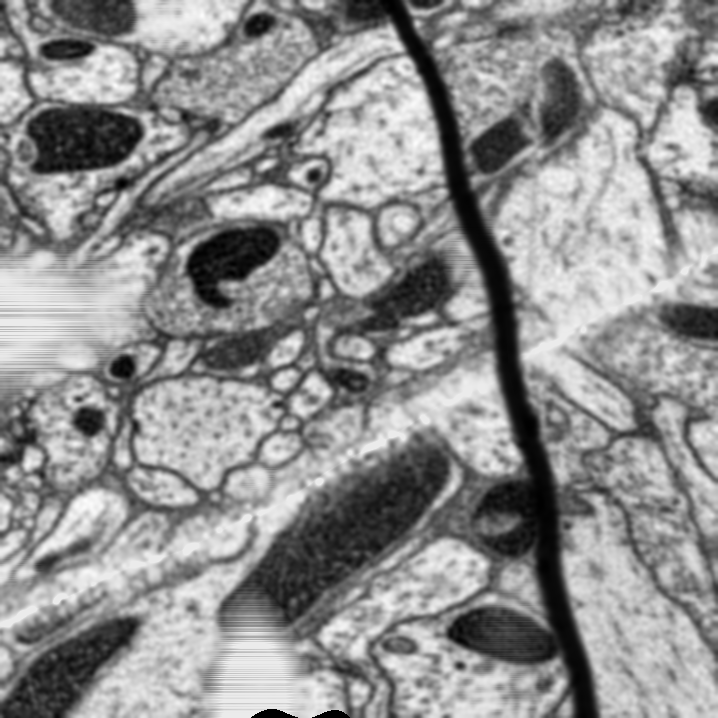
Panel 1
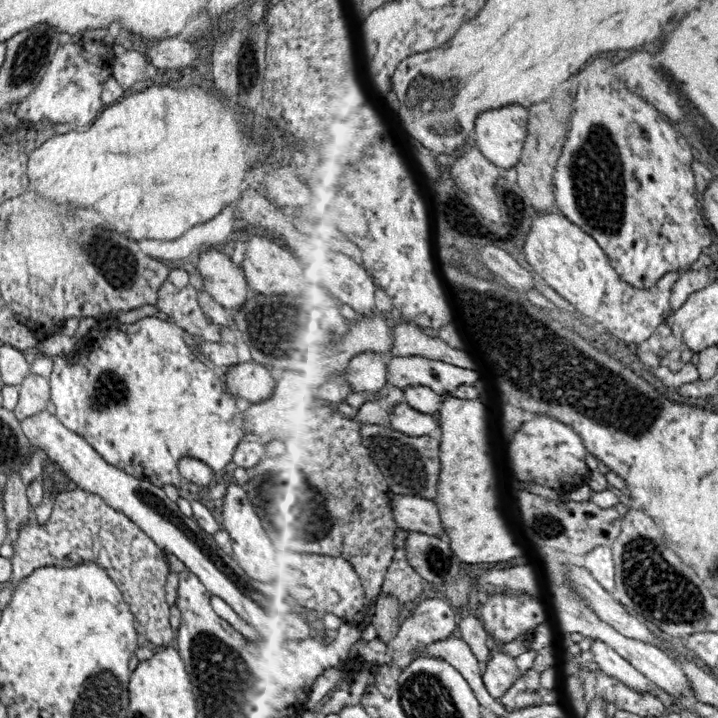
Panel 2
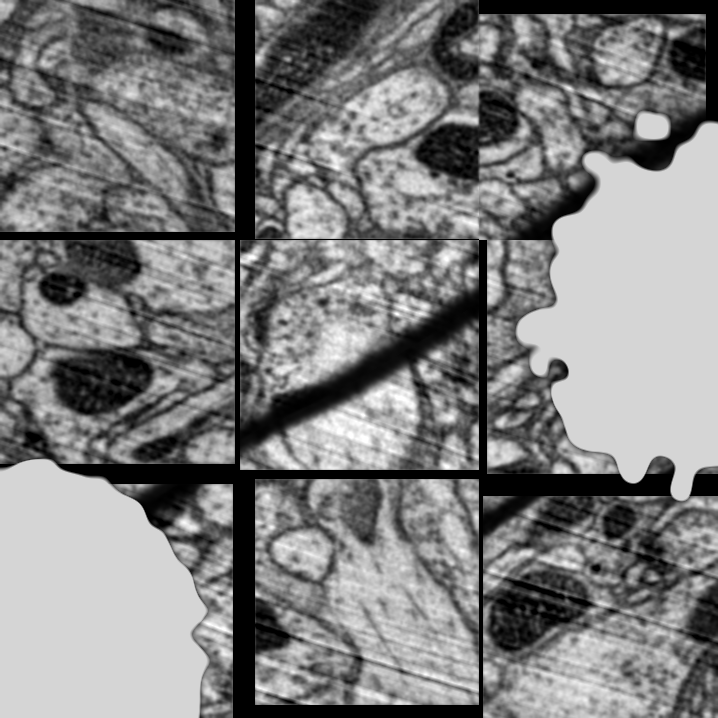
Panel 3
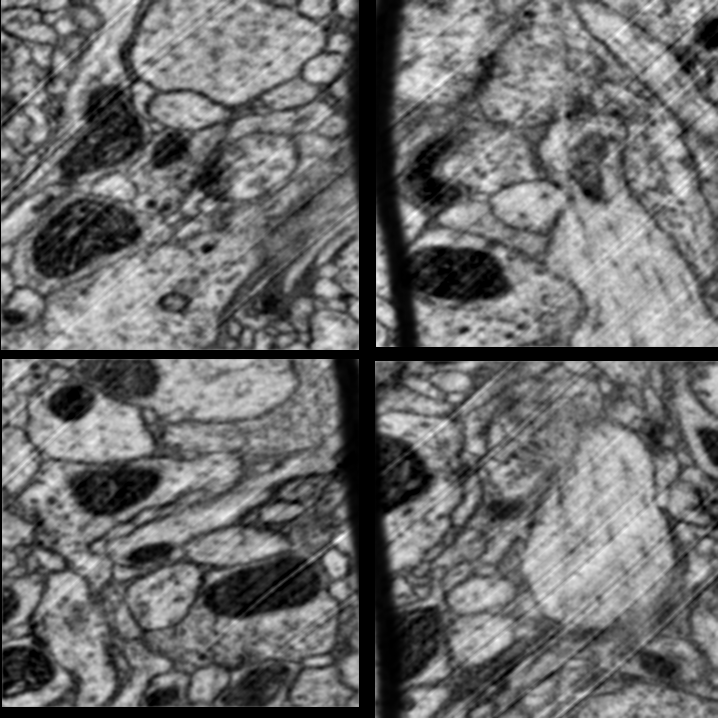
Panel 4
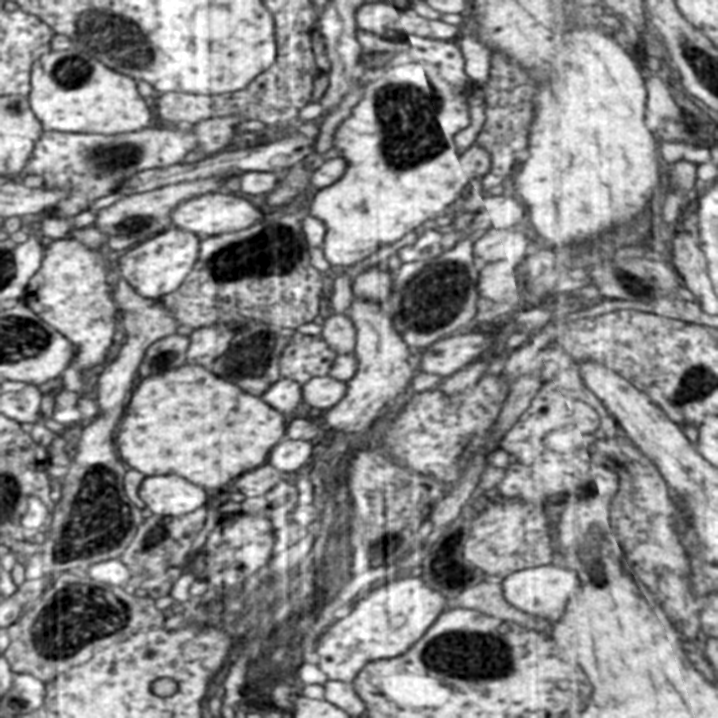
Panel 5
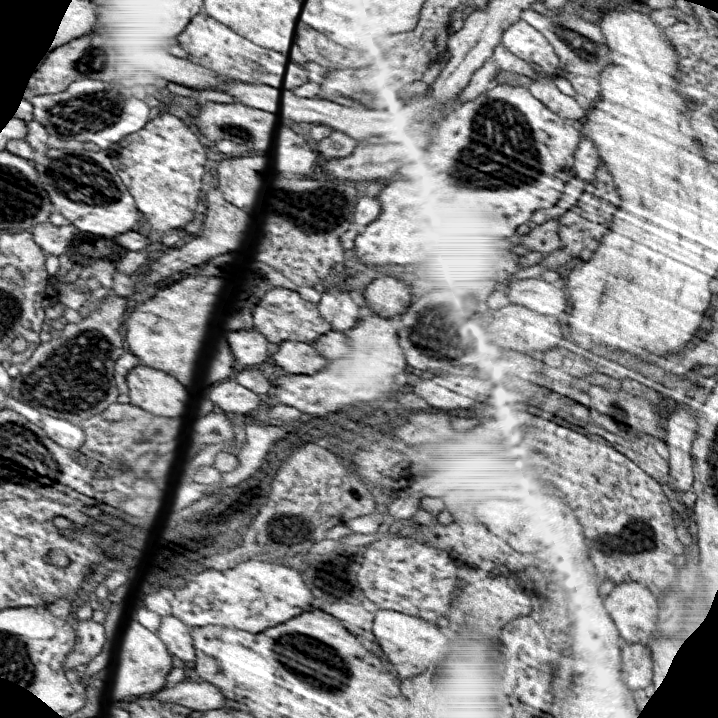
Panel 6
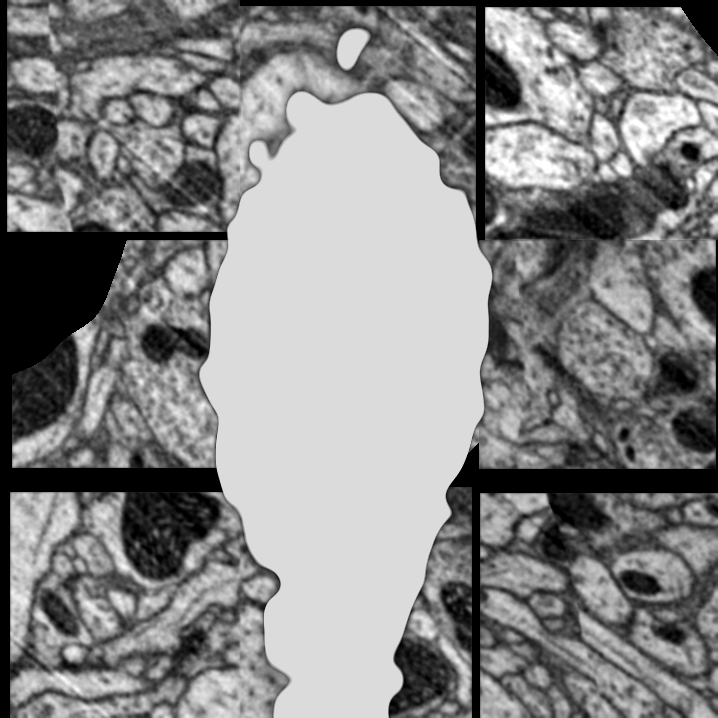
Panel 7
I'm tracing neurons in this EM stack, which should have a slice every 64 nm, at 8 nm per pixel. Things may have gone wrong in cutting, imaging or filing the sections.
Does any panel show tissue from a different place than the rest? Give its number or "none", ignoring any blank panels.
none

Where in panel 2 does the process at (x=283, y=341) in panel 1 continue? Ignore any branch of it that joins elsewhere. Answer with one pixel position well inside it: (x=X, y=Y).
(x=406, y=420)

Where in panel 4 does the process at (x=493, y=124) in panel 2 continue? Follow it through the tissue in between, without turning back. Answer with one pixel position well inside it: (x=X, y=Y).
(x=532, y=206)

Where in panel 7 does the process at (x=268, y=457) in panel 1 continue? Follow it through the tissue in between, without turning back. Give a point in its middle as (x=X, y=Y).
(x=232, y=94)

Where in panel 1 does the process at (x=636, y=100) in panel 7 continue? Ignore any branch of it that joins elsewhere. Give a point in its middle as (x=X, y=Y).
(x=316, y=696)

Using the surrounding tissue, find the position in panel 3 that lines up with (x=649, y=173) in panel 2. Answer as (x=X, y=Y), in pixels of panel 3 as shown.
(x=468, y=205)

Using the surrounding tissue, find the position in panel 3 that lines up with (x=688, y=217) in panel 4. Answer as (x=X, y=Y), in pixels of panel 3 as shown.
(x=455, y=568)

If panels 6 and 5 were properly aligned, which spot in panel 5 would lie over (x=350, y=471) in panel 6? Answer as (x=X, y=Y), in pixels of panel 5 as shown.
(x=413, y=468)

